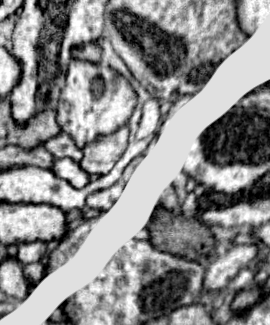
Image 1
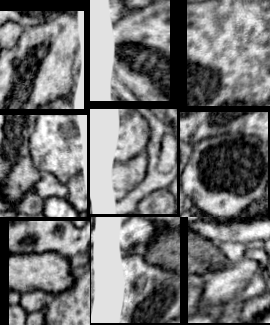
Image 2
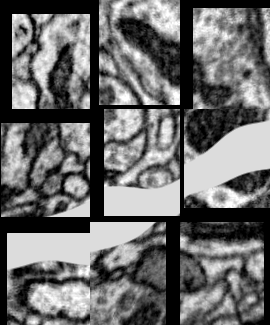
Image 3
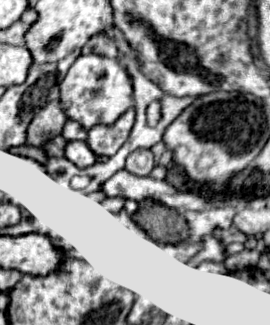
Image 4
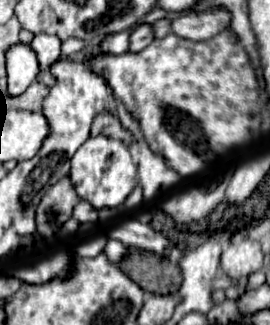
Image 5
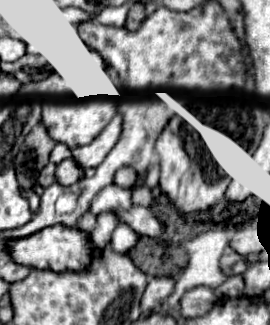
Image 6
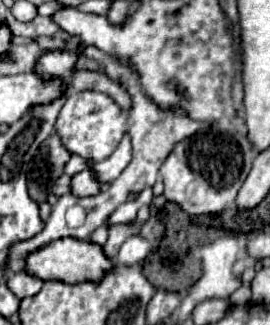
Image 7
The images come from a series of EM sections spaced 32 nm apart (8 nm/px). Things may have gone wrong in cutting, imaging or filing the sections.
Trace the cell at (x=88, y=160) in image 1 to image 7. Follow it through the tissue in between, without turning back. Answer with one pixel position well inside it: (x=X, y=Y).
(x=108, y=171)

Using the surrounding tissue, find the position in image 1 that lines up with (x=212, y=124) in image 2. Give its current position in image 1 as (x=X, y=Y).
(x=195, y=80)

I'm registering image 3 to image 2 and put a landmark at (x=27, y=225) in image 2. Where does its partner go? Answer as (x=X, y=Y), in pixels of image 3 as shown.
(x=29, y=212)

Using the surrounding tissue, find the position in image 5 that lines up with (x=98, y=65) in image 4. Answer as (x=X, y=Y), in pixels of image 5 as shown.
(x=105, y=146)

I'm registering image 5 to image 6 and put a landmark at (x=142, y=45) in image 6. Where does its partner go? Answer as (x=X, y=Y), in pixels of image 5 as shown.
(x=148, y=69)

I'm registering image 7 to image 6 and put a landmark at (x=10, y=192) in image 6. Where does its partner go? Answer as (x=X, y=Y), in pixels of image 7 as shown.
(x=18, y=198)

